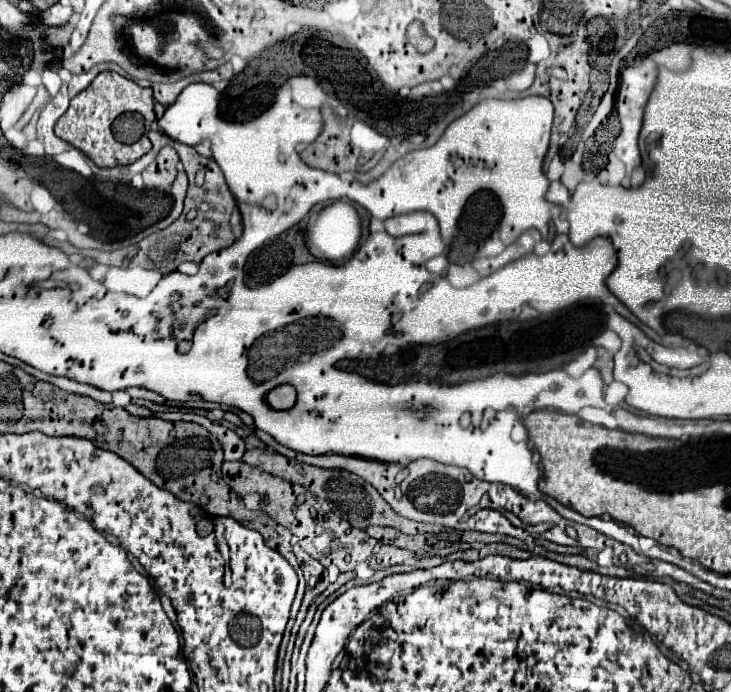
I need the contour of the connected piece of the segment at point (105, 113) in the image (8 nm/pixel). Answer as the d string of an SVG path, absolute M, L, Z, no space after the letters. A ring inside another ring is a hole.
M101 72L89 84L89 88L85 88L83 92L79 92L71 100L69 110L55 124L55 134L61 136L71 146L75 146L77 150L85 152L99 168L127 166L127 164L133 164L135 160L139 160L143 154L147 154L151 150L149 138L141 138L133 146L121 146L121 142L117 142L113 138L113 134L109 130L113 118L117 118L117 114L123 114L123 112L129 112L129 110L137 110L139 114L143 114L145 122L153 122L155 112L153 112L151 88L141 88L139 84L135 84L133 80L129 80L129 78L125 78L117 72Z

